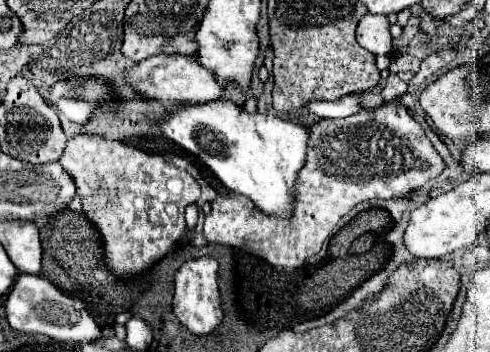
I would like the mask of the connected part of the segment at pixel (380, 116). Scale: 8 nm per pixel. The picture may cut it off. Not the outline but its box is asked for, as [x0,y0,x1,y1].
[204,103,446,271]

